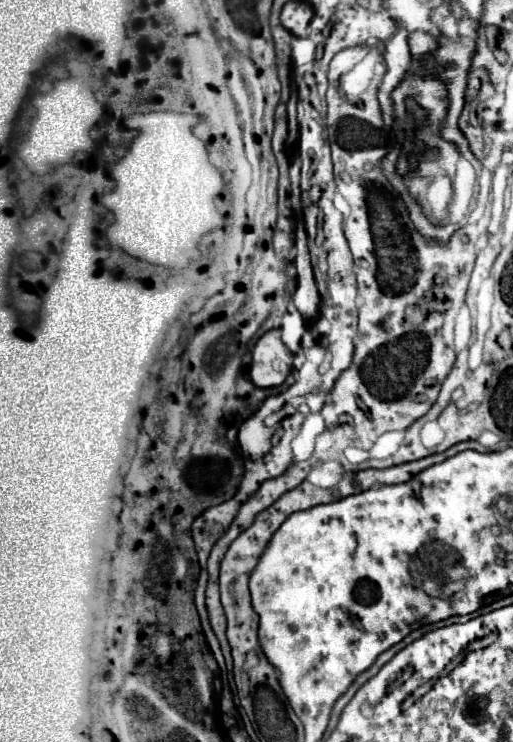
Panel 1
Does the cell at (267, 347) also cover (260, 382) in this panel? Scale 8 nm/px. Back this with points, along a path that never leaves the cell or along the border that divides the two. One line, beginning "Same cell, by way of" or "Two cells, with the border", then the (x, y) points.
Same cell, by way of (262, 372)

